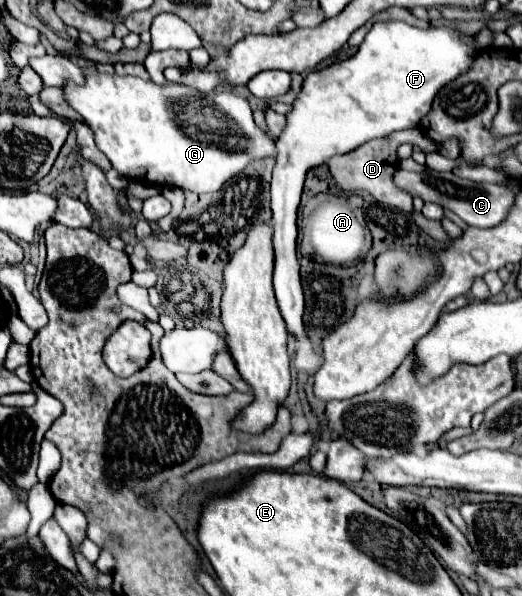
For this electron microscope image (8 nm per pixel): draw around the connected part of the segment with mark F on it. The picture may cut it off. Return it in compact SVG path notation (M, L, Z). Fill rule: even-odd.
M379 22L365 36L357 54L329 68L309 72L303 90L287 114L287 126L277 140L277 164L271 178L273 246L275 246L275 298L287 332L305 338L305 298L297 262L297 208L303 180L309 168L325 164L335 154L347 154L361 144L389 136L385 130L415 128L431 110L435 94L461 72L467 72L477 50L461 42L461 32L439 28L415 28L405 22Z

